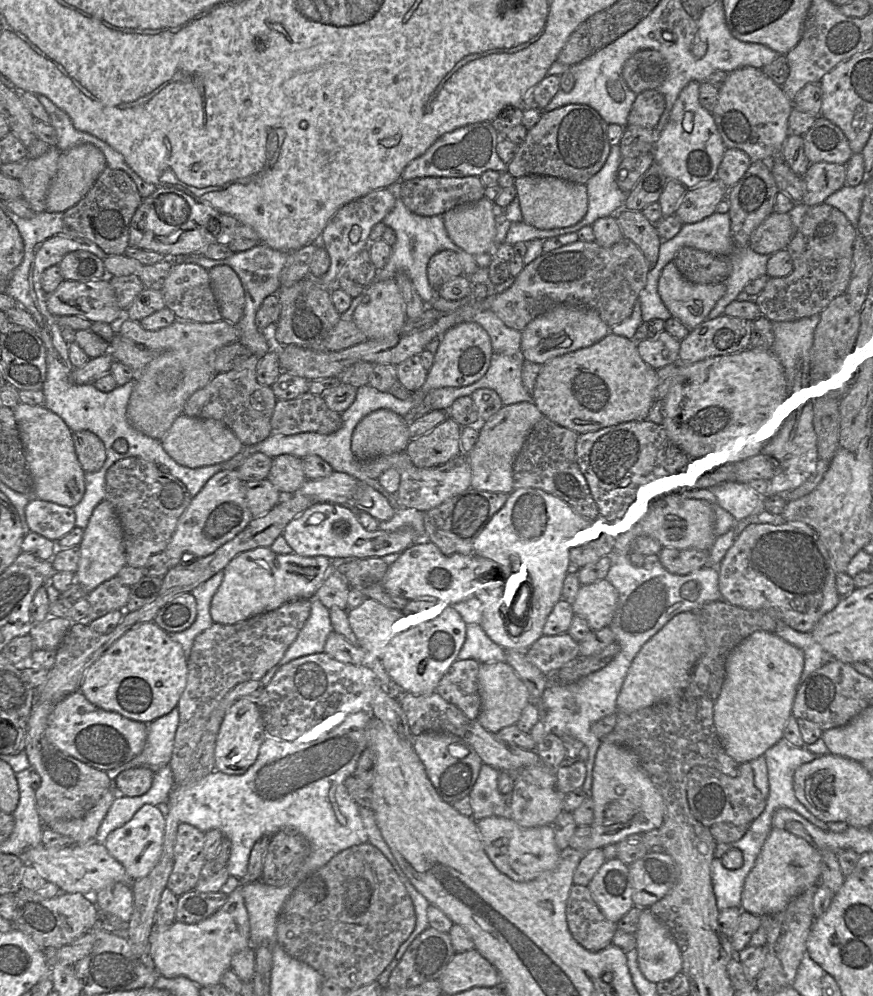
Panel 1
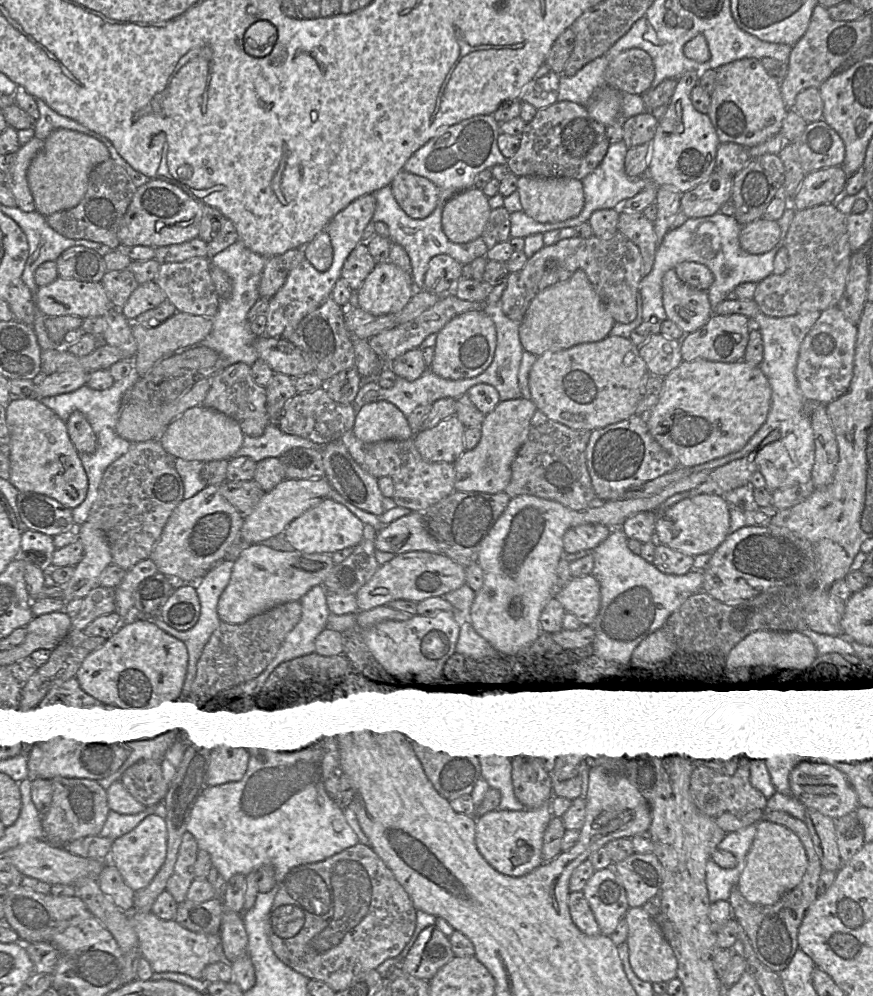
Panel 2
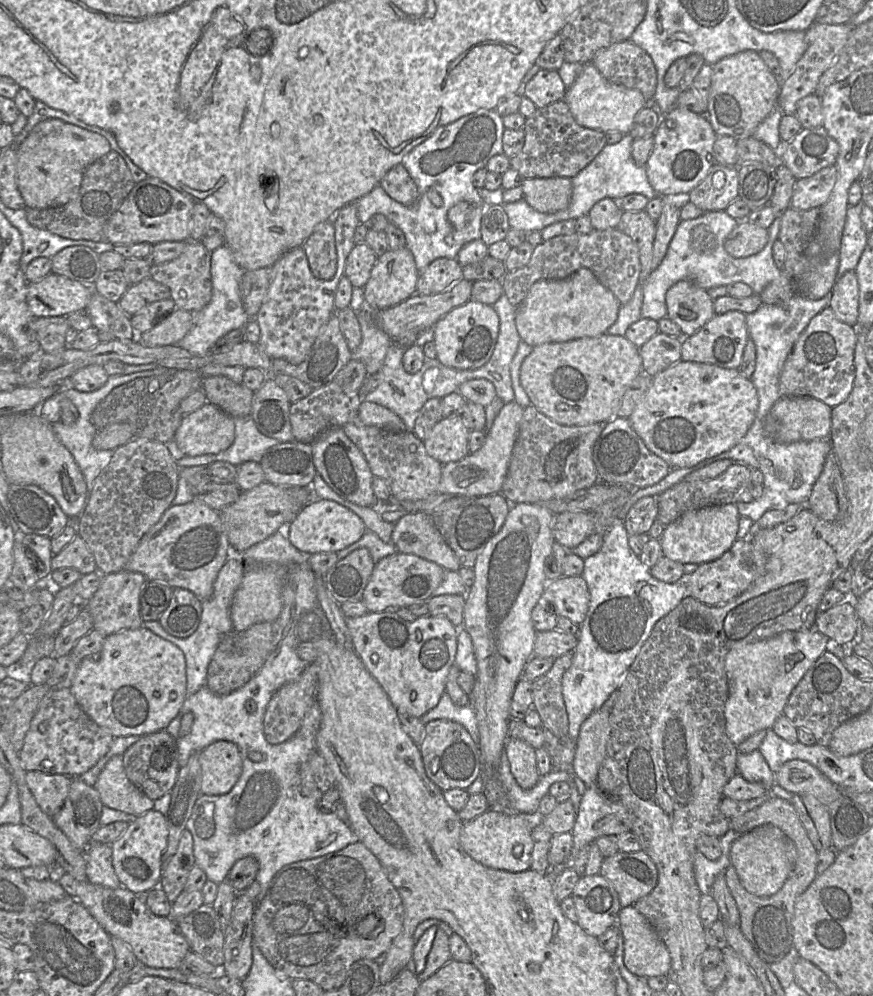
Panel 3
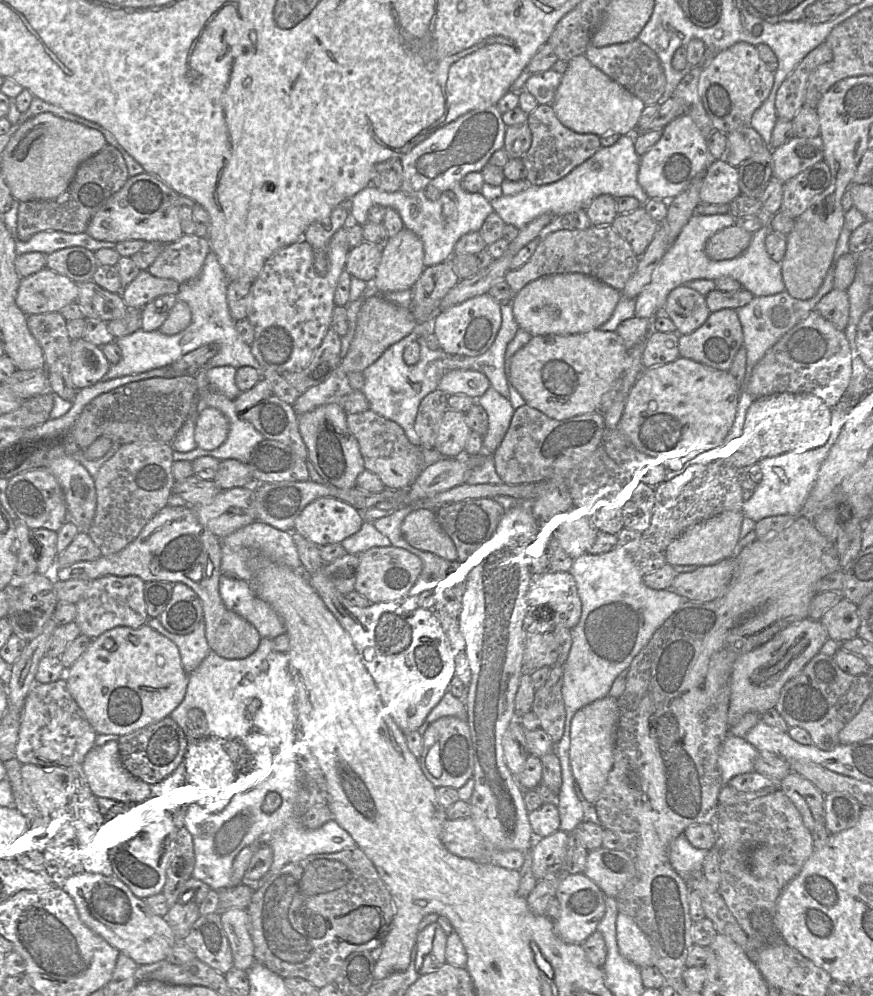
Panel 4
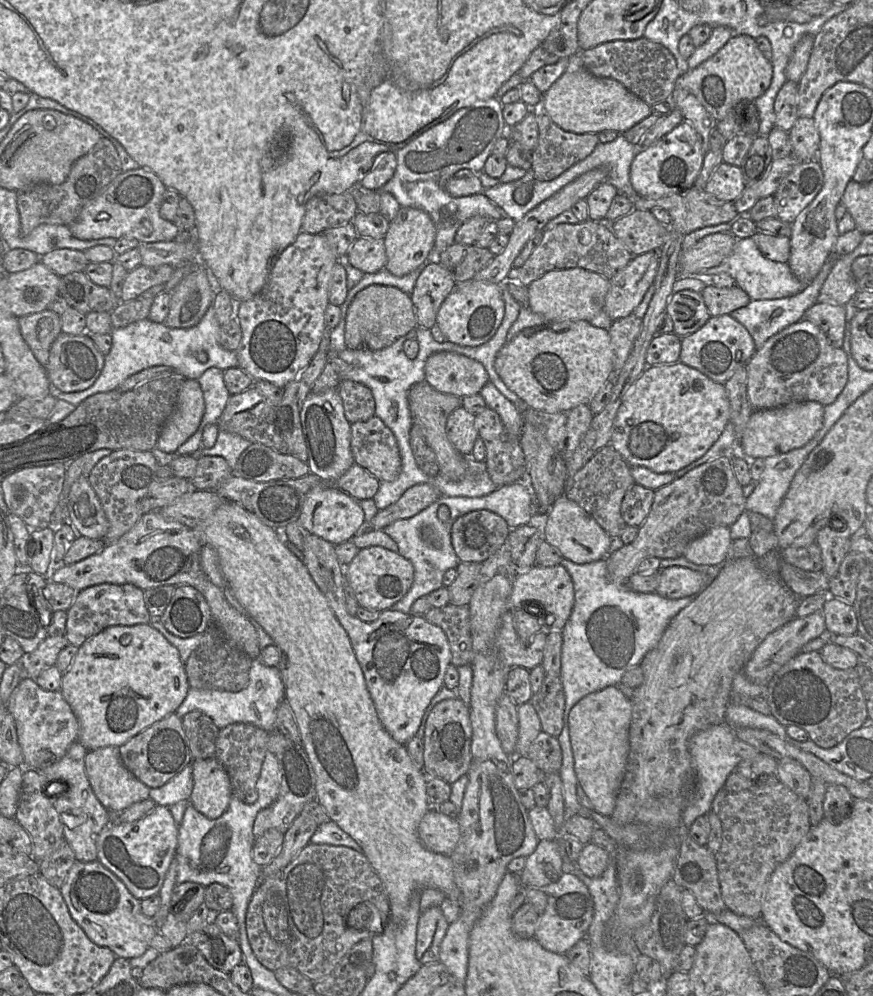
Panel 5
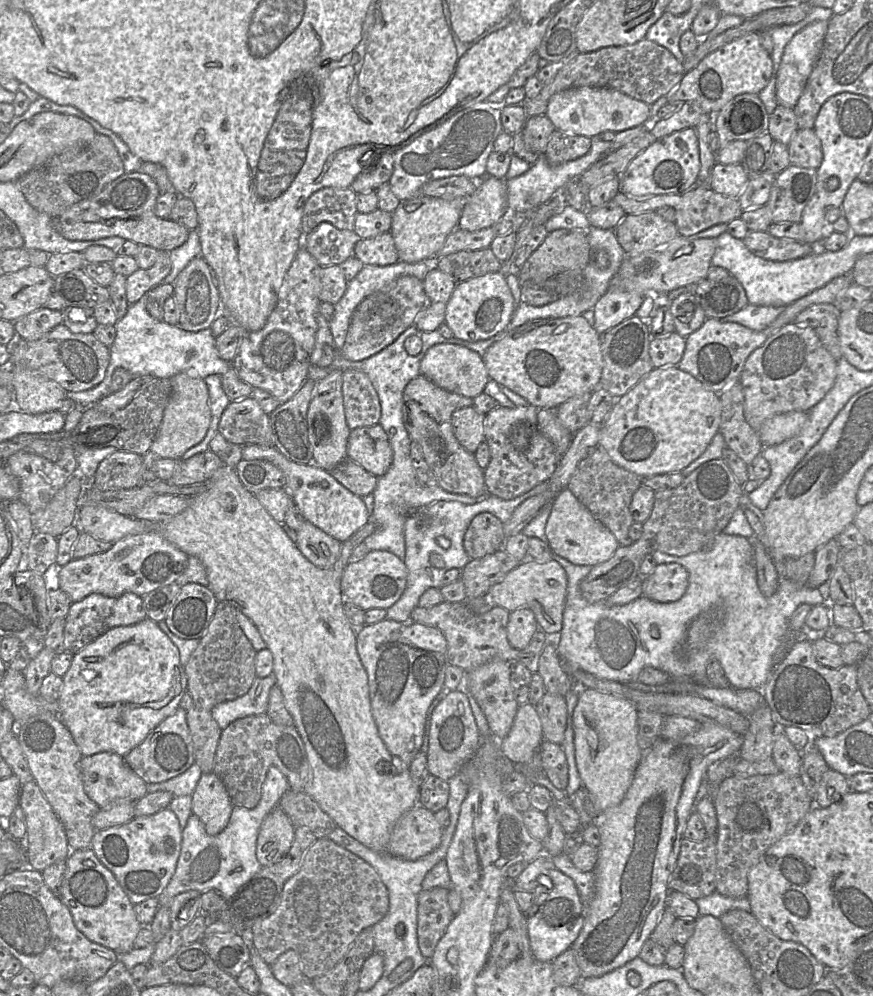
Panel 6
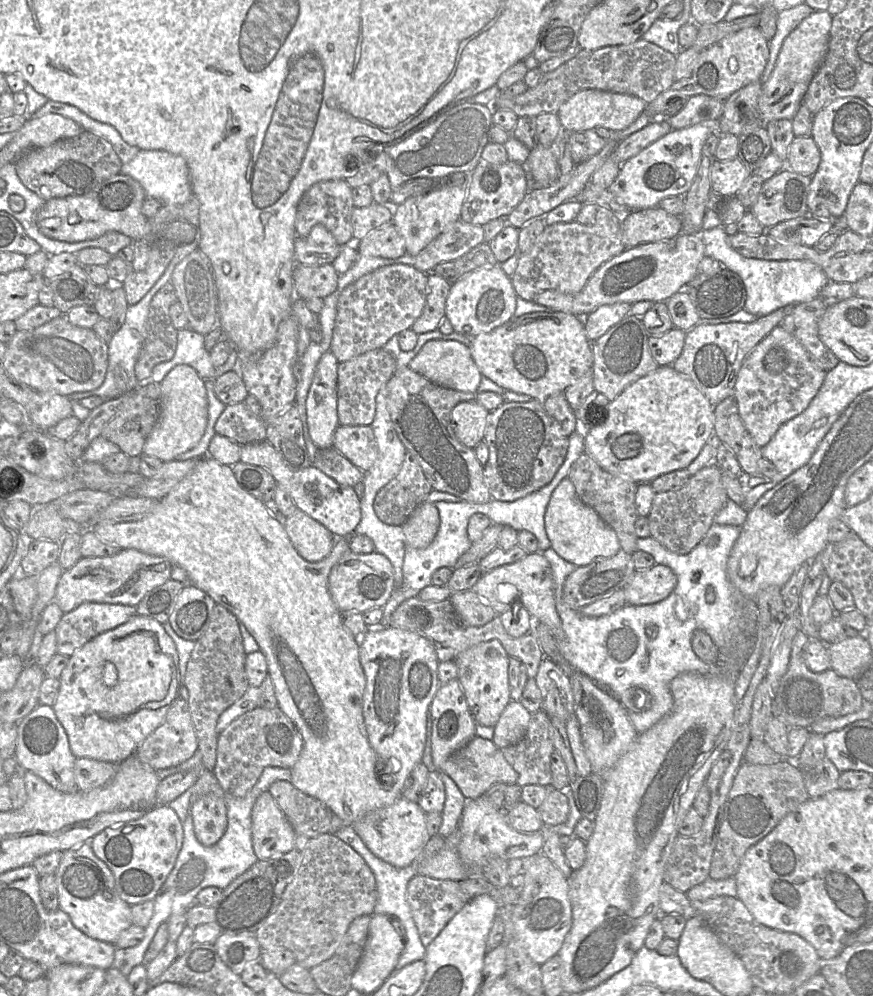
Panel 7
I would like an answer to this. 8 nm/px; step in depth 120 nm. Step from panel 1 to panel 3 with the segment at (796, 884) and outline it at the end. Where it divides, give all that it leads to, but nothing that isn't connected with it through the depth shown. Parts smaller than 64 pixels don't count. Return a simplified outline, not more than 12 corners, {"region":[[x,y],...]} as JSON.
{"region":[[767,824],[740,835],[730,862],[743,887],[769,897],[794,869],[794,843]]}

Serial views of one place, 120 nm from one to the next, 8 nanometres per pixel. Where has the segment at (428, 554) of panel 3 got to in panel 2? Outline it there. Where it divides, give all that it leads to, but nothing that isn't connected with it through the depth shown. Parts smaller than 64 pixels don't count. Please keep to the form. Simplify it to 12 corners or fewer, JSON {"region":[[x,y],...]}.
{"region":[[422,512],[382,527],[376,550],[441,553]]}

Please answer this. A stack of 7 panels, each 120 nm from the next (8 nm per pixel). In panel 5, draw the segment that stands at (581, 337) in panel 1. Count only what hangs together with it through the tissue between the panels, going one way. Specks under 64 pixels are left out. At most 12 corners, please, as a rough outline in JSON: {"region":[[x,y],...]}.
{"region":[[584,268],[549,271],[527,287],[548,323],[590,322],[610,281]]}

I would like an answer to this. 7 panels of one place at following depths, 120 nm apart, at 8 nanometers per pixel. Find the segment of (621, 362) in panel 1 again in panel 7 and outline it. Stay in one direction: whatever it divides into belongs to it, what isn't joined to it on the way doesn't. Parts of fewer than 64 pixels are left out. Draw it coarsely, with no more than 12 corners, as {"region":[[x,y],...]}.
{"region":[[533,312],[473,337],[482,376],[539,401],[593,372],[576,315]]}

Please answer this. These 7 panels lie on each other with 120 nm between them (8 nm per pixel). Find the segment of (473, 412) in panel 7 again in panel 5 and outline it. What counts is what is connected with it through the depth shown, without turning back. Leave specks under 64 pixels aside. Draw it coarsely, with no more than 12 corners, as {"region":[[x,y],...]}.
{"region":[[458,407],[446,423],[449,441],[465,457],[478,438],[474,414]]}

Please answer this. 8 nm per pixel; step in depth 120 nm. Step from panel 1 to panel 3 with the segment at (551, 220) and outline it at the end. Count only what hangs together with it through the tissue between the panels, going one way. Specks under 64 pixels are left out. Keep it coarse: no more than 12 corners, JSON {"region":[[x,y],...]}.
{"region":[[567,177],[525,178],[526,202],[542,213],[566,209]]}

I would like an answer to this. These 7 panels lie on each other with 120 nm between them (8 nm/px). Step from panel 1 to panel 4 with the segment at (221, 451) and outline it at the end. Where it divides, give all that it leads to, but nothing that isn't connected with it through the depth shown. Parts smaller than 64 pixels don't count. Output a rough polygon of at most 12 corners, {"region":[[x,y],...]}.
{"region":[[216,408],[198,415],[197,447],[215,450],[227,439],[227,418]]}

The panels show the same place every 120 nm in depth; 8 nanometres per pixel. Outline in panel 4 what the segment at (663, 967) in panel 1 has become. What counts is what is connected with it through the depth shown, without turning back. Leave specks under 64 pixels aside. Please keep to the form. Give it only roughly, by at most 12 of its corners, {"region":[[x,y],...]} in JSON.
{"region":[[628,915],[616,920],[621,955],[639,968],[653,965],[652,946]]}

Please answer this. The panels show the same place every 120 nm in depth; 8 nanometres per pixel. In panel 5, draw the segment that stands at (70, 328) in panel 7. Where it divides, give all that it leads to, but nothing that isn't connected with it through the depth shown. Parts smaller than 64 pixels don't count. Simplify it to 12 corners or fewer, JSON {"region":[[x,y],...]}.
{"region":[[62,332],[45,370],[54,392],[94,384],[105,356],[88,333]]}

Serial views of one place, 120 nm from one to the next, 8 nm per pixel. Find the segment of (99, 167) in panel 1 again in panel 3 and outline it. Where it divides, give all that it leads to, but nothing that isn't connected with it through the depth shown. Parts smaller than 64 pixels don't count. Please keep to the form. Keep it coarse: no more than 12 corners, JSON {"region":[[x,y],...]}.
{"region":[[53,118],[17,147],[26,208],[74,199],[107,139]]}

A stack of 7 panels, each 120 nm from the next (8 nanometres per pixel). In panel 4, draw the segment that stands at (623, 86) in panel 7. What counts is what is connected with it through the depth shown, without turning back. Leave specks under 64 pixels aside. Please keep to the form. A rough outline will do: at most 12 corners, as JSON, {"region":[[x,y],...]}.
{"region":[[637,39],[588,46],[586,58],[645,105],[666,77]]}

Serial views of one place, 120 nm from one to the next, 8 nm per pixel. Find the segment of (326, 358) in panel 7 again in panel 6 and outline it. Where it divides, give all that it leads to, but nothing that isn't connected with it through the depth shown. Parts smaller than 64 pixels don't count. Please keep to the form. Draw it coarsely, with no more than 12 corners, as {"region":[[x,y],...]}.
{"region":[[342,372],[316,383],[307,413],[313,464],[347,457]]}

